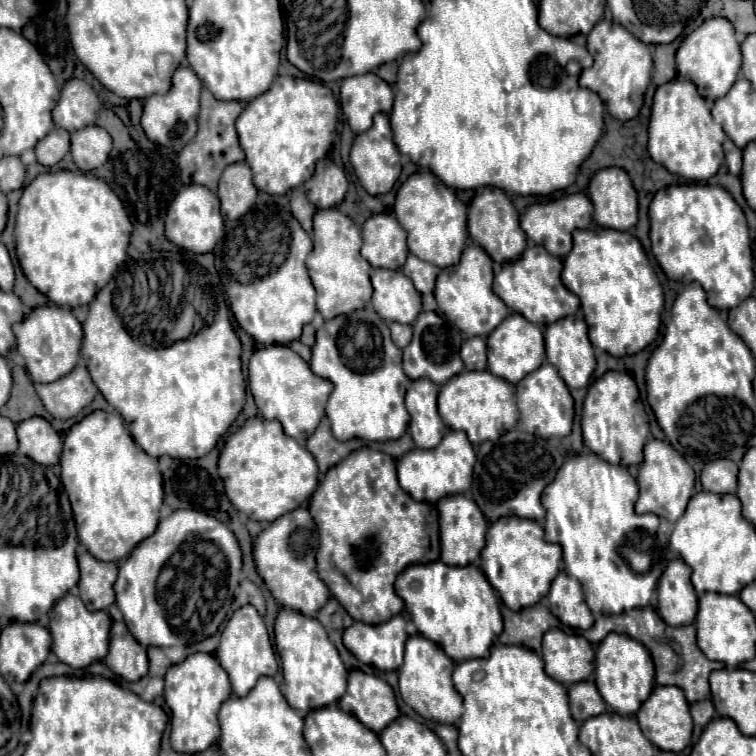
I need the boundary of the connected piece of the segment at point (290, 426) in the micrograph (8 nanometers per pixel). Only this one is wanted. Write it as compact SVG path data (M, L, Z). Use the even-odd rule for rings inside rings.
M265 346L253 352L249 360L249 388L263 418L279 420L287 436L303 440L311 436L325 414L325 404L333 390L331 382L315 376L309 364L289 346Z

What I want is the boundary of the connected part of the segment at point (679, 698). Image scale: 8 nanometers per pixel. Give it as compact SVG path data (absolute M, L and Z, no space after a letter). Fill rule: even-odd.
M655 686L651 696L641 704L639 712L635 714L643 734L647 736L647 740L651 740L657 748L661 750L669 750L669 752L681 752L683 748L687 748L687 744L691 742L691 734L693 734L693 718L689 714L689 704L683 696L681 688L671 688L671 686Z

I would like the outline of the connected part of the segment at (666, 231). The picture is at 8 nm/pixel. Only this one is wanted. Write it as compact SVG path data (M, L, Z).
M675 184L659 190L649 204L651 250L671 280L699 282L713 308L739 306L755 286L749 228L743 210L721 186Z

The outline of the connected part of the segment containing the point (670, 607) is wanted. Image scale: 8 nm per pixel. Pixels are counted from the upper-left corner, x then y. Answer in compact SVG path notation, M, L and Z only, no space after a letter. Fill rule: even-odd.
M669 560L657 584L657 612L671 626L691 624L697 616L697 596L689 580L691 568L683 560Z

